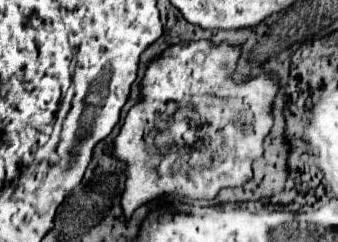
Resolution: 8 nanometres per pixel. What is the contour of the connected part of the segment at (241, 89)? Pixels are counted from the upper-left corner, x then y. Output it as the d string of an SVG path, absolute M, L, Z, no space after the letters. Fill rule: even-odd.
M200 40L200 42L190 42L186 46L168 48L160 60L150 62L141 82L142 100L129 110L120 133L114 140L114 156L126 162L129 167L126 171L129 176L126 176L125 191L120 201L127 220L130 219L133 211L156 196L178 194L184 198L212 200L220 188L242 186L252 178L252 160L262 154L262 140L272 128L270 106L272 106L272 98L278 92L278 80L274 80L272 76L260 76L244 84L234 84L230 72L236 66L238 56L240 52L234 46L220 44L212 48L210 42ZM186 96L192 98L208 96L210 100L206 100L206 106L210 110L210 116L206 116L204 120L200 116L194 116L196 114L194 108L184 110L182 106L178 106L178 110L182 110L182 116L174 116L172 124L168 120L162 124L160 116L166 116L166 104L176 100L186 100ZM157 130L160 132L154 136L154 146L156 144L162 146L146 148L146 135Z

